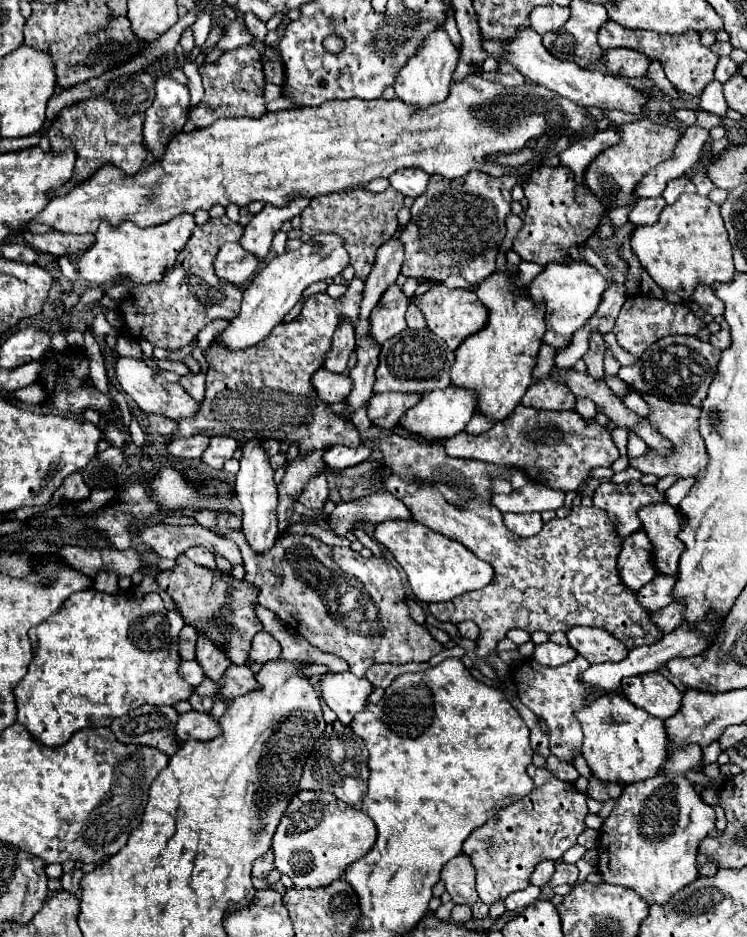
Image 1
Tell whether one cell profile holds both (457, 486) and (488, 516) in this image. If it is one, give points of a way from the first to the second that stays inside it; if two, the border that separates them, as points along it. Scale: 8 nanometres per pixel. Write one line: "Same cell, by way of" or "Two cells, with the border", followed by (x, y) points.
Same cell, by way of (467, 506)

